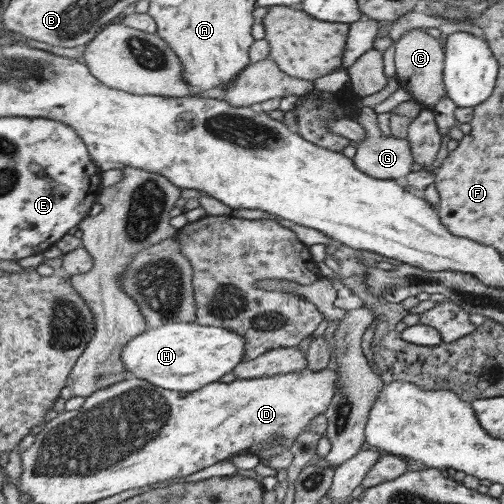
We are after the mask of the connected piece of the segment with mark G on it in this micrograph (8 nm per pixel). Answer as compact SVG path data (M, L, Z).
M361 106L352 119L365 129L365 138L361 142L357 142L355 154L352 158L356 168L377 180L401 181L409 173L409 167L411 167L411 162L413 162L407 138L383 135L377 128L375 112L373 112L371 107Z

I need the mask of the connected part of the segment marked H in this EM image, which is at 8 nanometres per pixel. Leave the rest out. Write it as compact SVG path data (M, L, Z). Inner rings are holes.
M167 323L149 328L125 346L124 362L135 377L170 391L199 391L221 376L234 372L245 360L248 345L245 336L229 328L201 326L195 323Z

